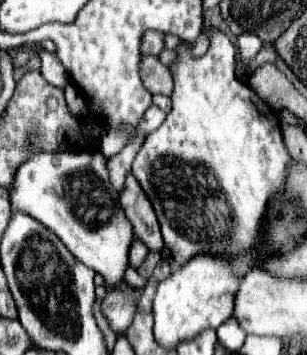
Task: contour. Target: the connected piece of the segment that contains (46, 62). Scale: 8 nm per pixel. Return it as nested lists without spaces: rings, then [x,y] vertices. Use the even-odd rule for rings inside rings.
[[[39,52],[41,56],[41,74],[43,78],[53,84],[53,86],[67,86],[69,84],[69,76],[61,64],[61,60],[57,60],[55,54],[49,54],[49,52]]]

